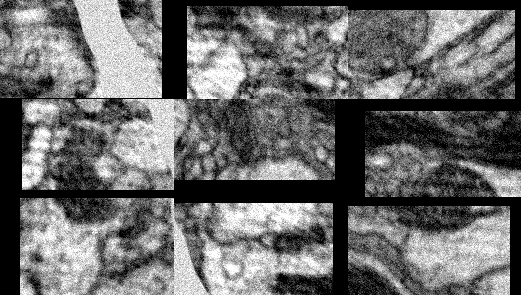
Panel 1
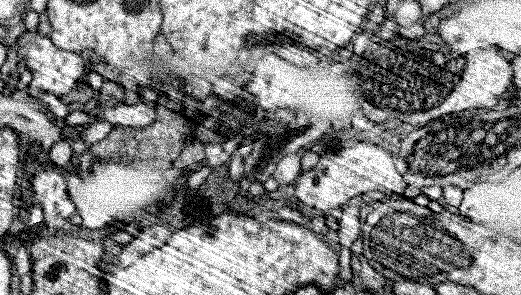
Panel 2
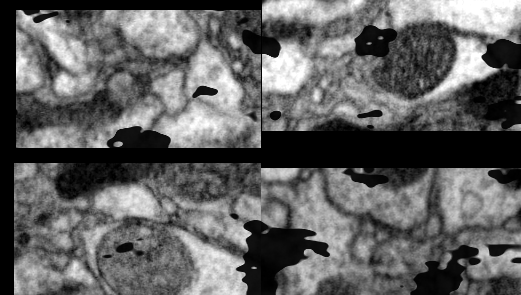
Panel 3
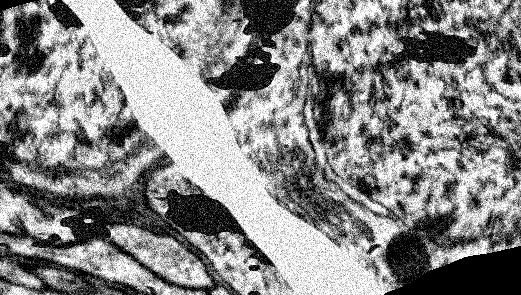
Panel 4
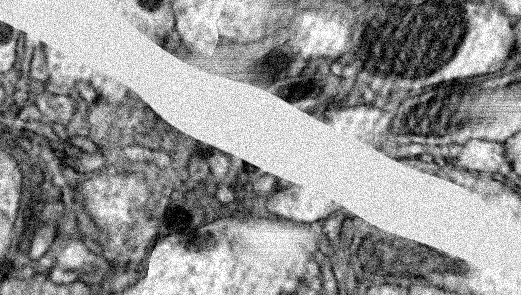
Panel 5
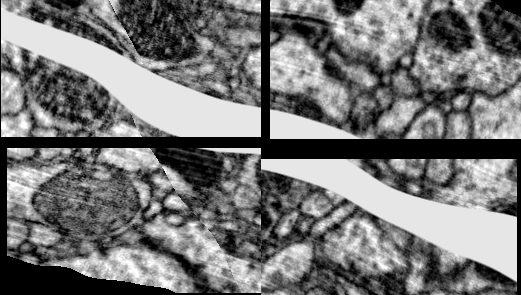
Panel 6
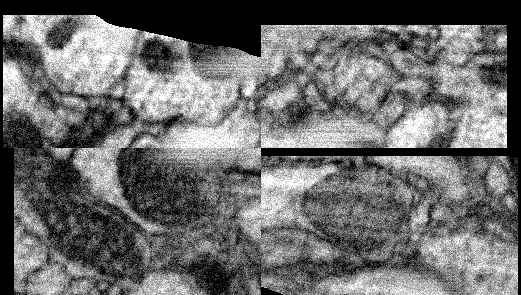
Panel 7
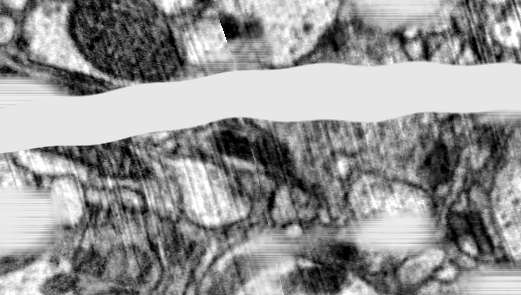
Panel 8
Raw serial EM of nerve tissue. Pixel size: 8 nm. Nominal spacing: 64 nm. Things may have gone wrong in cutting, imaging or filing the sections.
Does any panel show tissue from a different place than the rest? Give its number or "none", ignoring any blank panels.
4

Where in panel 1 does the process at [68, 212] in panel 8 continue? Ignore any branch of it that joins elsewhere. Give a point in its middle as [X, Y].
[500, 28]

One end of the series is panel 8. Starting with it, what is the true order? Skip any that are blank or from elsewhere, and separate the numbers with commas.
8, 5, 2, 7, 6, 3, 1

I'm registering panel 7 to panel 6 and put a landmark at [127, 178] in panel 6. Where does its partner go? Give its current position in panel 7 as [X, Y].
[395, 181]

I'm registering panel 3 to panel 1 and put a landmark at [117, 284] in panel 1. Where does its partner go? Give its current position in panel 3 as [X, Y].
[365, 211]

